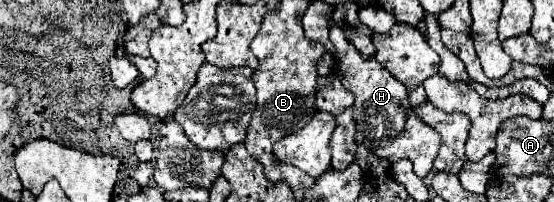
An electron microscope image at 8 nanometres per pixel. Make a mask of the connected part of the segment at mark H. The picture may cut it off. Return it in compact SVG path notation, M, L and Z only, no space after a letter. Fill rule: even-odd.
M330 26L330 42L334 44L334 60L336 68L334 74L340 78L340 82L356 96L354 102L354 122L356 122L356 142L364 144L366 148L374 150L380 158L390 158L390 162L396 162L400 158L408 158L414 164L414 172L424 178L432 162L438 154L440 146L440 134L426 126L412 110L412 104L408 102L406 88L372 56L364 58L362 52L356 50L356 46L346 38L340 26Z

